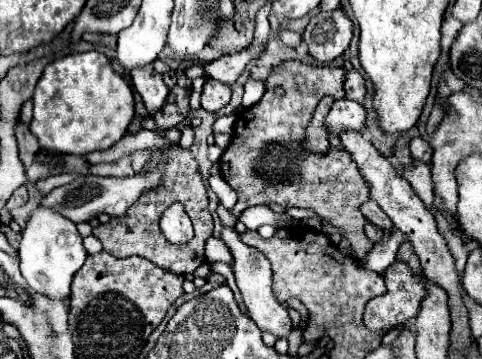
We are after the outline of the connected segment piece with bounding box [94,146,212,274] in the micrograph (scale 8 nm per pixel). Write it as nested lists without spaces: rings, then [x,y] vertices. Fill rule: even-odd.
[[[170,146],[166,150],[152,150],[152,156],[148,160],[148,164],[142,168],[142,172],[146,168],[152,168],[152,164],[156,164],[160,158],[166,158],[166,168],[164,168],[164,180],[158,188],[154,190],[146,190],[136,204],[132,204],[128,208],[126,216],[112,216],[108,224],[100,224],[94,228],[94,236],[102,242],[104,250],[110,252],[112,256],[118,258],[128,258],[128,256],[142,256],[146,260],[150,260],[152,264],[160,266],[160,268],[168,268],[170,272],[176,274],[188,274],[194,272],[200,264],[206,262],[204,256],[204,244],[206,240],[212,236],[212,214],[208,210],[208,196],[206,196],[206,186],[202,182],[200,170],[198,170],[198,162],[194,160],[190,150],[182,150],[180,146]],[[174,202],[182,202],[186,208],[186,214],[190,216],[192,224],[194,224],[194,238],[186,244],[170,244],[164,234],[160,232],[160,216],[162,212],[174,204]]]

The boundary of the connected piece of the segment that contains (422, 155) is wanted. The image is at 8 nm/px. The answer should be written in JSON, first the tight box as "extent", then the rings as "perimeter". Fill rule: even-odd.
{"extent":[410,138,432,162],"perimeter":[[[412,138],[412,142],[410,142],[410,154],[412,154],[416,160],[430,162],[432,148],[430,148],[430,144],[428,144],[424,138]]]}

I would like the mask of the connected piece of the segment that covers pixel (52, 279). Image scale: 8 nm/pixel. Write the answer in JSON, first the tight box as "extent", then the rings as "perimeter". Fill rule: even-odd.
{"extent":[18,208,88,300],"perimeter":[[[52,208],[34,210],[26,230],[22,232],[18,252],[20,252],[20,270],[28,286],[50,300],[66,300],[70,296],[72,278],[88,256],[86,248],[82,246],[82,236],[78,234],[76,224],[64,220],[64,216],[52,212]]]}

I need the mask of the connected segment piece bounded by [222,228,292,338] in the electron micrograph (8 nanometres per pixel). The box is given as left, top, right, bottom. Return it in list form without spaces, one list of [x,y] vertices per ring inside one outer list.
[[[224,228],[222,230],[222,240],[226,242],[226,246],[230,248],[232,256],[234,256],[234,264],[232,264],[232,270],[234,270],[234,278],[236,278],[236,284],[238,284],[238,290],[242,294],[242,300],[244,300],[244,306],[250,314],[250,318],[256,322],[256,326],[262,330],[262,332],[270,332],[272,336],[276,338],[286,338],[292,330],[292,320],[288,316],[288,310],[274,298],[274,292],[272,292],[272,270],[270,270],[270,260],[258,252],[256,248],[250,248],[246,246],[240,238],[238,238],[238,232],[234,228]]]

